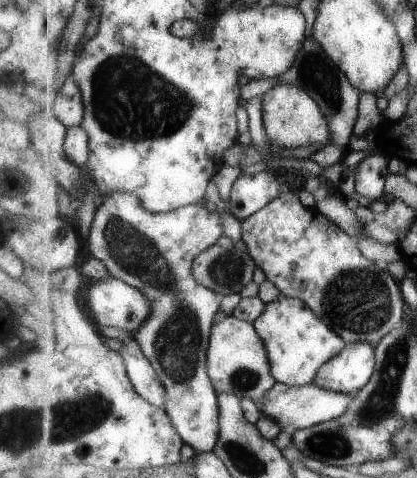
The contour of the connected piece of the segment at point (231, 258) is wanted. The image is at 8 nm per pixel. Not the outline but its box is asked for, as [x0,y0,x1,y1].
[193,244,256,296]

